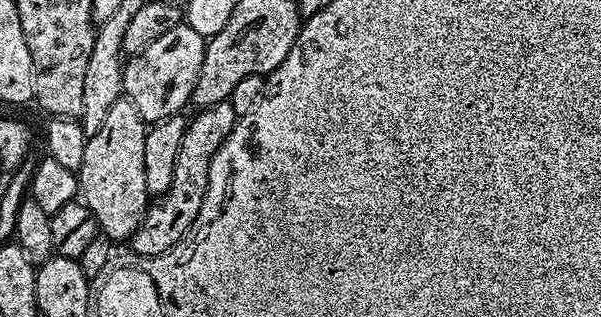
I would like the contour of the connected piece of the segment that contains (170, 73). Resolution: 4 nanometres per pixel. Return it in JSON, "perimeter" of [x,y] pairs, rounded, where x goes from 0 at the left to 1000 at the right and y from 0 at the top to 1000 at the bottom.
{"perimeter":[[[303,76],[285,88],[285,101],[271,101],[265,126],[245,139],[236,170],[223,170],[206,199],[206,306],[221,322],[225,341],[231,341],[231,366],[243,391],[300,360],[309,344],[308,331],[316,331],[324,252],[338,202],[341,139],[343,123],[334,120],[331,101],[324,101],[313,76]]]}

